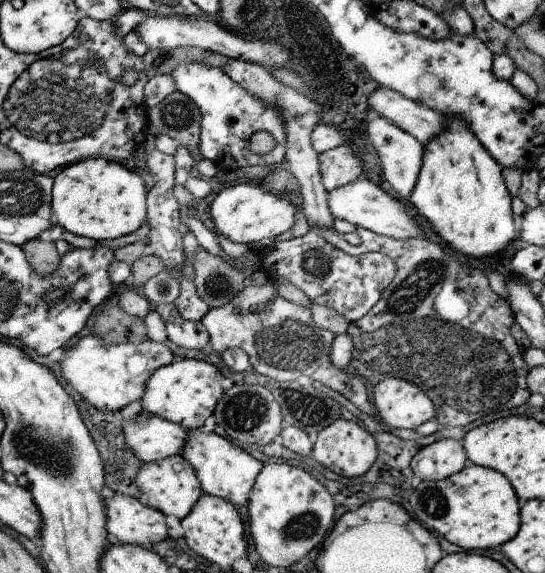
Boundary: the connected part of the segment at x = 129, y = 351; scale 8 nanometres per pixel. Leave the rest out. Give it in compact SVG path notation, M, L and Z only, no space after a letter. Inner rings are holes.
M90 334L81 339L74 347L65 350L63 360L61 360L61 370L62 376L81 394L83 400L98 409L120 411L127 404L141 400L152 375L165 365L173 363L173 358L175 358L173 352L164 343L147 340L139 344L106 345L97 335Z

